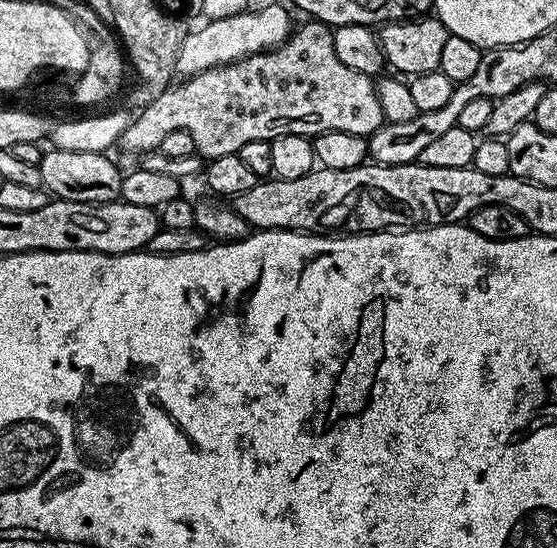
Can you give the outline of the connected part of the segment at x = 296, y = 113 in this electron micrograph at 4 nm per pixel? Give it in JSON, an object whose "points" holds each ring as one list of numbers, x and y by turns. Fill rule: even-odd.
{"points":[[306,20,299,30,297,27,289,38,272,50,241,58,238,62,229,62,227,66,208,68,180,84,165,90,154,103,137,111,130,127,121,136,121,149,145,156,159,149,164,136,183,130,192,136,197,153,209,160,237,154,244,144,252,140,271,142,280,136,317,136,324,132,352,132,369,136,376,133,384,121,375,79,364,72,347,68,336,57,333,29,313,20]]}

